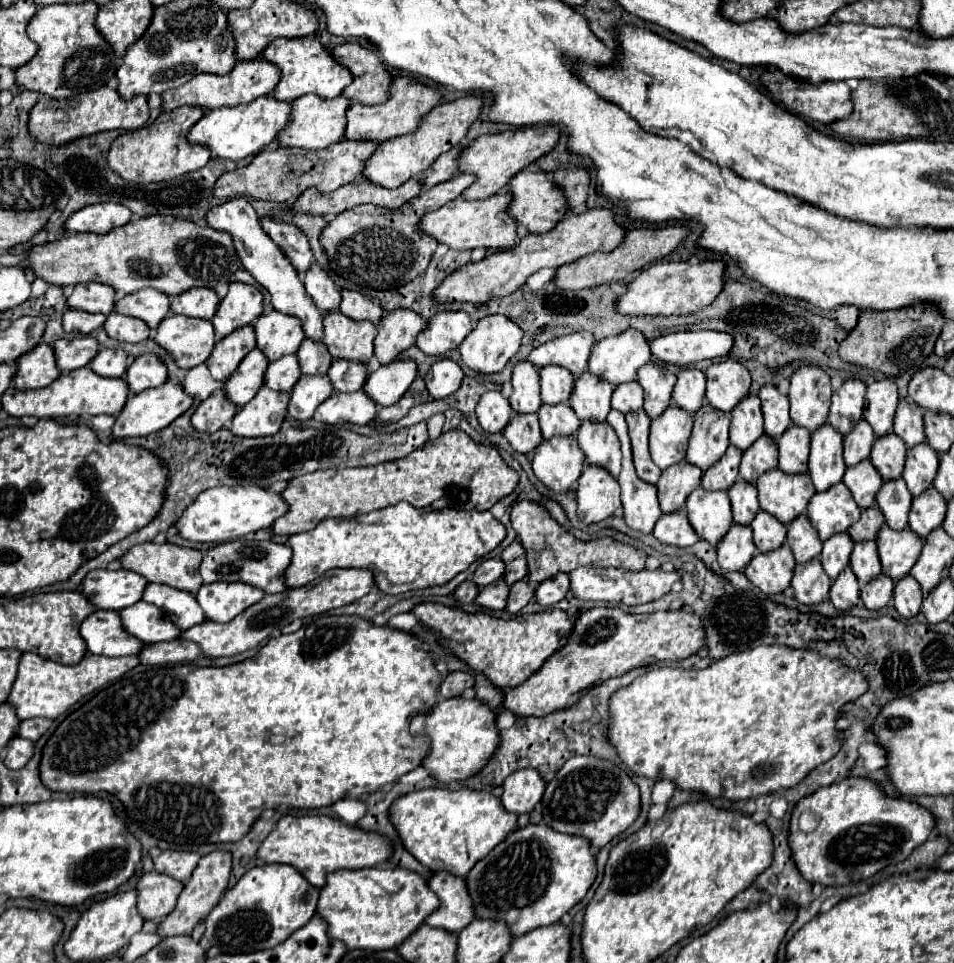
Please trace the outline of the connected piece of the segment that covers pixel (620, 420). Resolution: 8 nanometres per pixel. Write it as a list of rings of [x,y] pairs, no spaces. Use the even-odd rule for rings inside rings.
[[[611,410],[607,416],[607,422],[613,426],[621,440],[621,452],[623,452],[623,468],[617,478],[621,486],[621,504],[625,510],[625,522],[629,528],[639,530],[643,534],[651,534],[655,522],[663,516],[659,502],[657,502],[657,488],[639,480],[633,468],[631,458],[631,440],[627,434],[627,422],[621,412]]]

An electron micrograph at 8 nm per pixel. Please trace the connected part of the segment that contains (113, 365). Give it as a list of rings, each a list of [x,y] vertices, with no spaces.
[[[117,348],[117,350],[101,350],[93,360],[91,360],[91,370],[95,370],[95,374],[105,376],[105,378],[121,378],[127,370],[127,354]]]

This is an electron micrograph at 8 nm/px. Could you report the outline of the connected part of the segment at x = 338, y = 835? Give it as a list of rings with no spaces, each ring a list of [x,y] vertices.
[[[283,816],[259,846],[257,860],[265,864],[289,864],[297,868],[311,886],[323,888],[329,872],[377,866],[387,862],[391,852],[391,844],[383,836],[363,832],[357,826],[351,828],[331,816]]]

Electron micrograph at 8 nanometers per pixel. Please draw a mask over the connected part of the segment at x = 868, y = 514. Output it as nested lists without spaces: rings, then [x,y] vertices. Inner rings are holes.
[[[867,508],[861,512],[861,518],[847,532],[855,542],[877,540],[877,532],[883,524],[885,524],[883,512],[879,512],[879,508]]]

